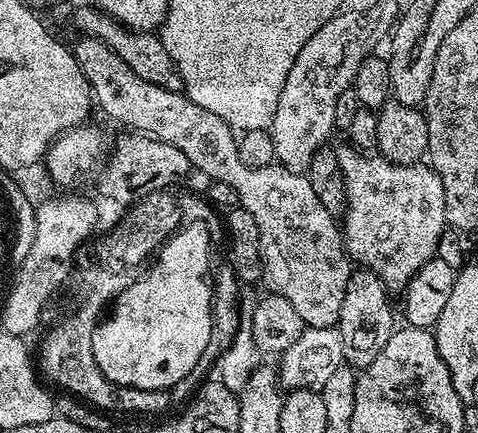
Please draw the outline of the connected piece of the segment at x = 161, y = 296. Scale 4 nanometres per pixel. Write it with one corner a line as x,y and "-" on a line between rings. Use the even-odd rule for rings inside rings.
203,221
189,222
177,227
172,234
169,235
165,245
157,251
152,259
151,265
144,271
146,272
142,278
134,277
133,283
126,285
121,293
116,295
113,306
113,311
109,314
109,319
106,322
101,322
98,326
94,325
91,330
91,349
95,356
95,364
99,364
99,372
103,372
103,376
107,376
107,380
111,380
116,386
130,386
135,389
151,389
172,391
173,386
177,386
184,380
188,374
192,375
196,368
196,362
199,356
202,356
203,350
207,347
207,342
211,337
211,326
213,324
213,286
211,285
211,268
209,270
209,248
211,241
209,236
210,227

